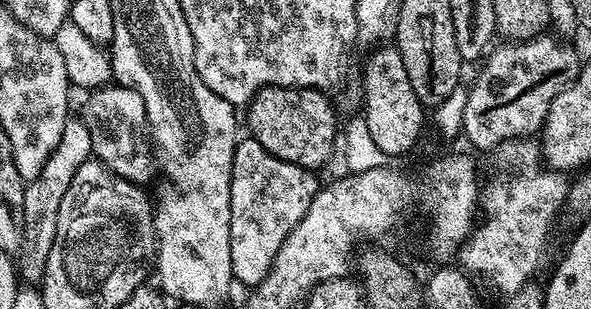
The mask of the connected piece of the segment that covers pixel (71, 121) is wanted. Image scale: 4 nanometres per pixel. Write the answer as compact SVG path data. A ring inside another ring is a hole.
M69 117L65 121L65 133L61 133L61 141L57 141L57 149L49 153L49 161L45 161L41 173L37 173L37 177L24 186L23 249L18 252L17 267L22 278L27 278L30 284L39 285L43 282L45 265L57 237L57 217L61 213L61 201L65 201L65 193L69 193L69 185L73 185L77 169L81 169L81 165L92 158L92 145L93 137L82 118Z

